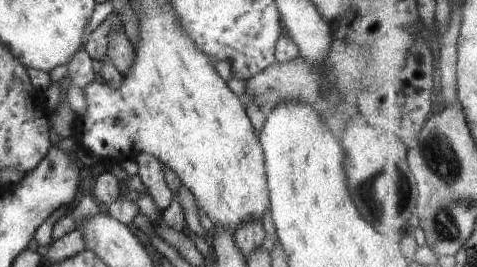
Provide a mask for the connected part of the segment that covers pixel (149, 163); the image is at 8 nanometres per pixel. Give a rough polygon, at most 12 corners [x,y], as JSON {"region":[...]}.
{"region":[[139,154],[136,181],[163,213],[176,197],[165,167]]}

